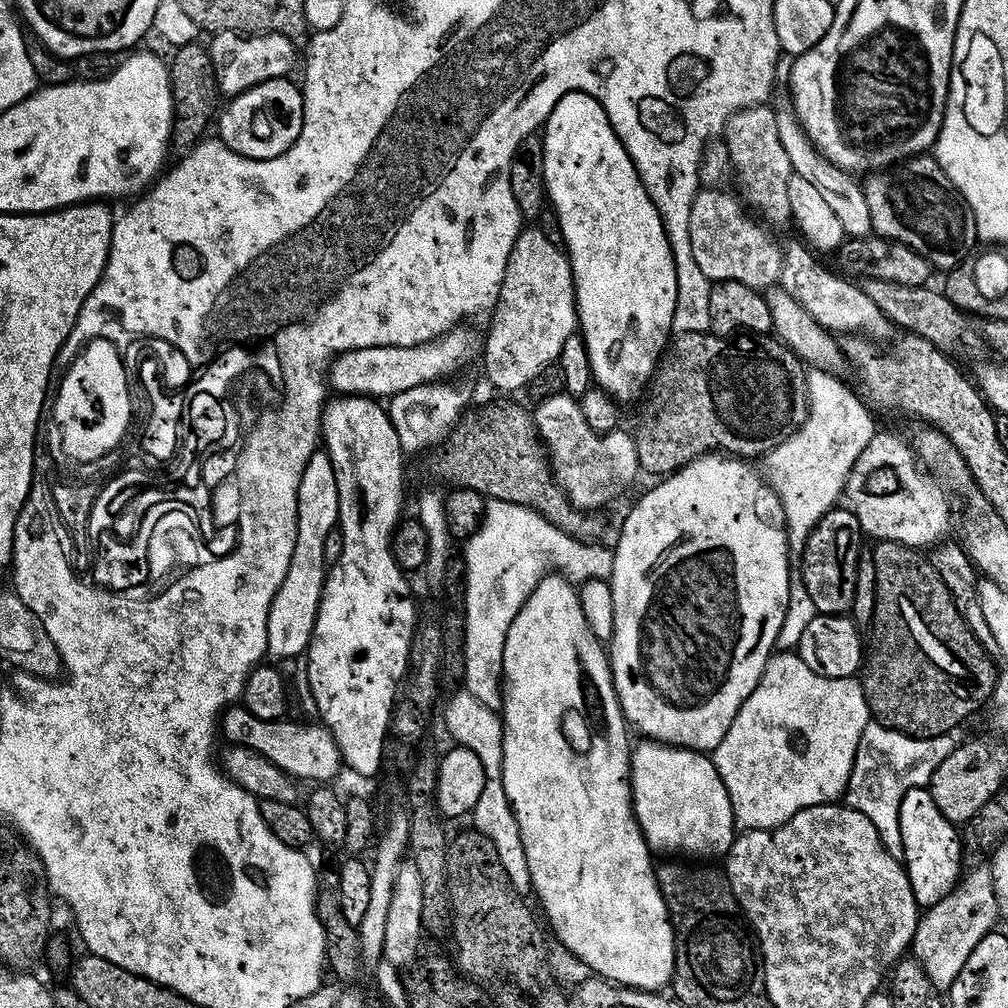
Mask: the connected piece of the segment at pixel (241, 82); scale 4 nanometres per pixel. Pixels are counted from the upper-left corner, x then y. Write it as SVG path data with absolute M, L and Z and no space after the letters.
M221 32L210 44L212 64L216 68L216 87L228 98L241 96L271 80L291 77L296 68L297 45L285 36L248 36L234 32Z

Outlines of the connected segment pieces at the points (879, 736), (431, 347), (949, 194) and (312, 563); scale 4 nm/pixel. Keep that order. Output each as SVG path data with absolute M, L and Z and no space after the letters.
M879 722L869 724L848 783L846 804L874 822L891 856L900 858L904 855L902 828L899 825L903 799L915 788L927 789L931 785L936 772L957 750L957 741L952 739L951 735L931 738L908 736Z
M467 328L449 332L429 344L414 348L367 348L344 352L331 363L331 387L340 394L363 395L376 400L391 400L398 394L437 383L466 367L482 348L482 340Z
M925 154L915 158L909 158L903 164L893 167L891 170L881 171L873 175L869 184L863 185L866 194L866 202L870 202L870 214L872 215L872 230L877 237L886 240L895 240L897 244L905 244L918 254L922 254L932 263L933 269L956 270L968 260L968 255L978 245L976 235L976 215L966 202L966 198L946 178L946 170L940 168L935 155Z
M314 464L306 466L302 486L298 490L298 542L290 562L290 574L278 590L270 606L268 623L269 655L280 660L303 657L312 644L318 622L320 603L324 597L324 583L328 581L328 539L340 523L340 491L335 470L318 470Z

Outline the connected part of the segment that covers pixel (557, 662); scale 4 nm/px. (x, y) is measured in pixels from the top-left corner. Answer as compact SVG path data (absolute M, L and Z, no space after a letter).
M508 636L506 638L506 654L504 655L504 683L502 685L504 693L504 707L502 709L502 719L504 722L504 789L506 790L506 798L512 807L512 813L516 815L518 822L518 830L522 834L522 846L526 850L526 862L530 864L530 878L532 879L532 892L534 896L540 899L540 904L544 907L544 912L548 915L548 920L552 923L551 931L554 933L556 940L564 946L567 952L571 952L573 957L581 960L592 974L599 977L601 981L609 984L617 985L621 988L630 988L637 992L651 992L653 994L664 990L664 987L673 983L676 975L676 932L672 928L672 918L668 914L668 907L664 901L662 890L656 881L656 868L654 861L654 853L649 848L646 838L640 829L640 823L636 820L636 807L632 805L632 754L633 749L628 748L628 732L630 733L630 725L624 719L624 712L620 709L620 700L616 696L616 687L612 681L612 665L610 663L609 653L606 651L605 645L597 636Z

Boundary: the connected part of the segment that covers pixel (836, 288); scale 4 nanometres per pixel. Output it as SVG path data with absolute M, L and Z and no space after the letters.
M803 243L800 244L787 245L784 254L784 273L780 275L783 291L794 297L821 327L833 334L848 332L844 334L859 334L864 338L880 338L876 336L886 335L888 328L890 329L890 321L882 314L882 310L878 310L878 306L874 306L874 302L870 302L870 298L865 294L863 287L859 283L851 284L850 281L843 280L842 277L828 272L827 266L819 264L815 260L817 257Z

